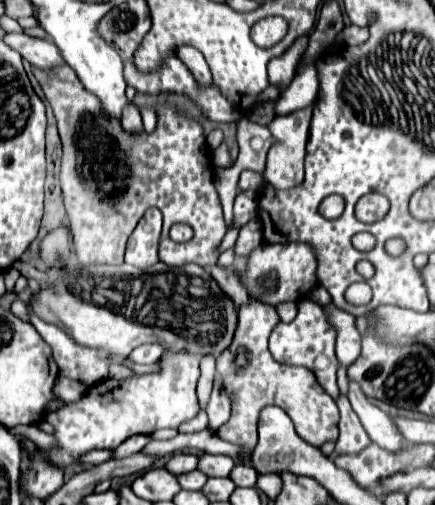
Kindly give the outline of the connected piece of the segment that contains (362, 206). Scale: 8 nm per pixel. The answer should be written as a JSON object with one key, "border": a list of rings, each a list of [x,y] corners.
{"border":[[[366,194],[356,204],[356,216],[362,222],[376,222],[386,216],[388,208],[390,204],[382,194]]]}

